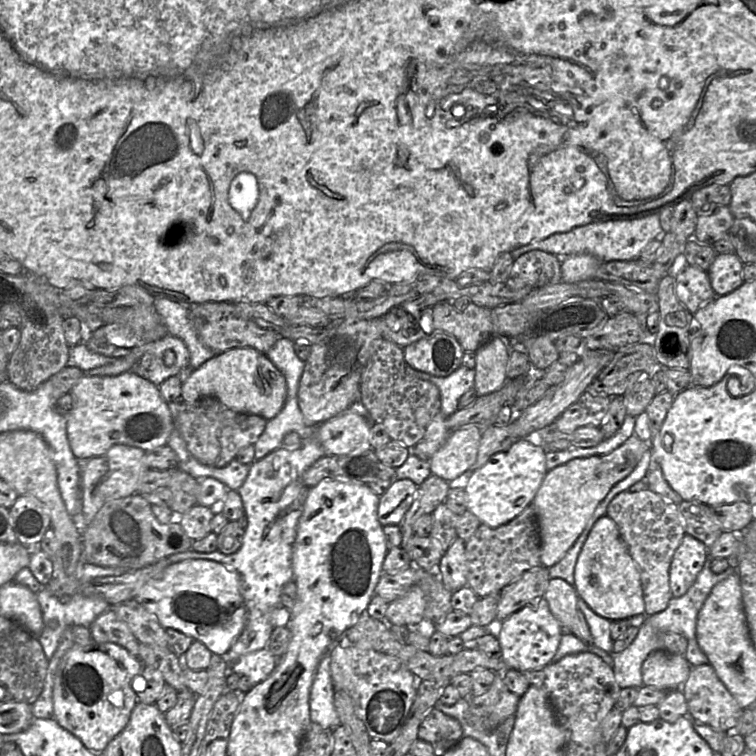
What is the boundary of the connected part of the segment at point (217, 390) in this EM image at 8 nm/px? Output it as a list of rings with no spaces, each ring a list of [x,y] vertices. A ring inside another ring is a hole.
[[[234,348],[203,363],[182,384],[181,399],[187,403],[204,396],[217,398],[229,409],[241,413],[274,418],[283,408],[286,399],[286,380],[278,368],[253,348]]]

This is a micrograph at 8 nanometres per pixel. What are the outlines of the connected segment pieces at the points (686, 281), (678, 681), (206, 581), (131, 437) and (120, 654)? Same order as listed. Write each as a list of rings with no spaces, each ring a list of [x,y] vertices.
[[[687,265],[674,279],[677,298],[692,314],[716,296],[708,273],[700,268]]]
[[[657,650],[642,664],[642,681],[645,686],[660,690],[679,690],[688,679],[691,669],[684,655]]]
[[[189,559],[167,566],[158,578],[147,582],[133,600],[156,615],[165,629],[178,630],[202,642],[212,654],[217,655],[225,655],[228,652],[233,642],[242,633],[247,618],[239,575],[233,569],[212,560]]]
[[[127,371],[117,376],[89,376],[84,374],[71,388],[72,410],[67,416],[67,436],[71,449],[80,461],[104,455],[113,445],[123,444],[150,451],[167,444],[174,428],[168,403],[162,398],[159,387]]]
[[[111,642],[74,645],[62,657],[54,678],[53,717],[88,750],[99,754],[127,725],[137,704],[135,680],[143,665],[125,648]]]

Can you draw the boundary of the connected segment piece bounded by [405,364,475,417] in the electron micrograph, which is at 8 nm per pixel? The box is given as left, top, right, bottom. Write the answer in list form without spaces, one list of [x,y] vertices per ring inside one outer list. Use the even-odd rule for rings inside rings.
[[[407,364],[405,370],[407,374],[422,380],[430,381],[437,386],[440,391],[440,412],[446,417],[449,417],[458,410],[458,401],[460,397],[474,387],[474,368],[467,368],[462,365],[449,376],[445,377],[432,376],[415,370]]]

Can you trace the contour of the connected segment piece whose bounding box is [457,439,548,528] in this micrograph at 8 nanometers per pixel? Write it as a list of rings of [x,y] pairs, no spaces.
[[[521,439],[508,450],[492,455],[482,467],[471,471],[457,483],[463,483],[467,510],[481,523],[494,528],[508,523],[532,503],[547,471],[545,451]]]

